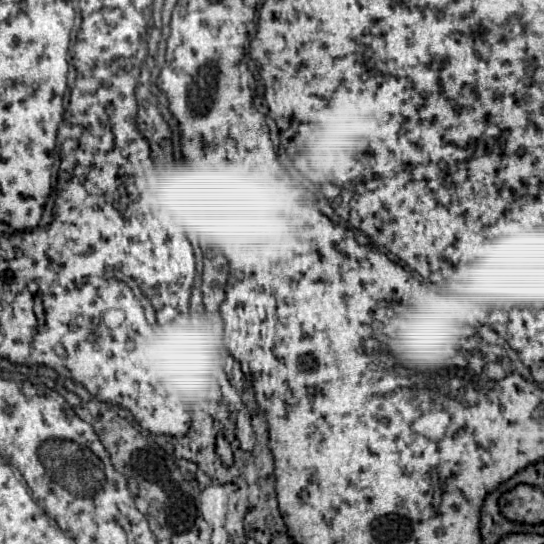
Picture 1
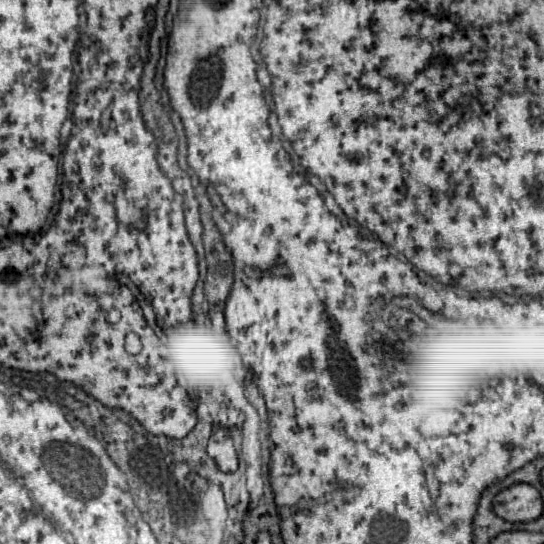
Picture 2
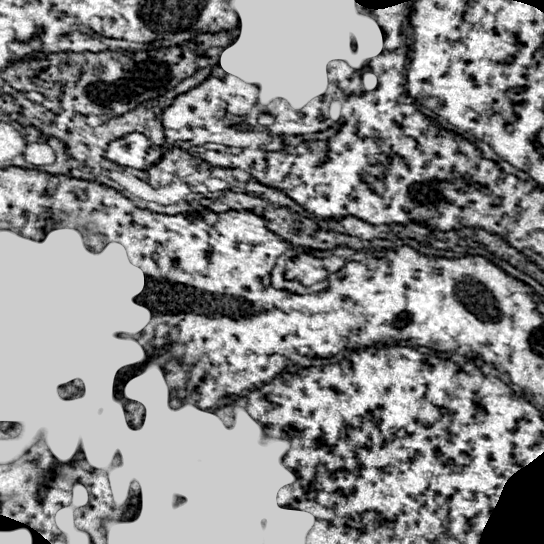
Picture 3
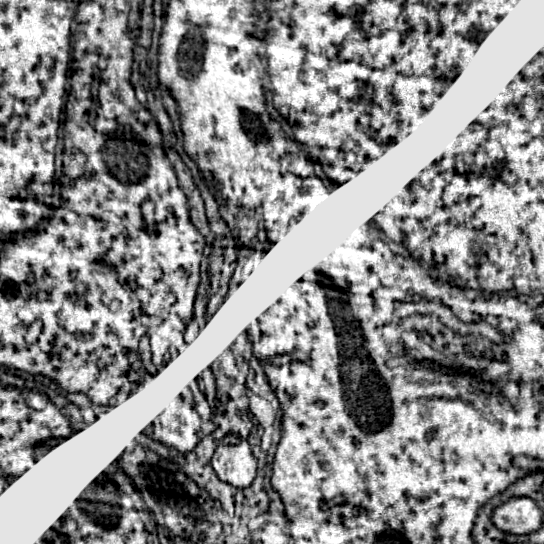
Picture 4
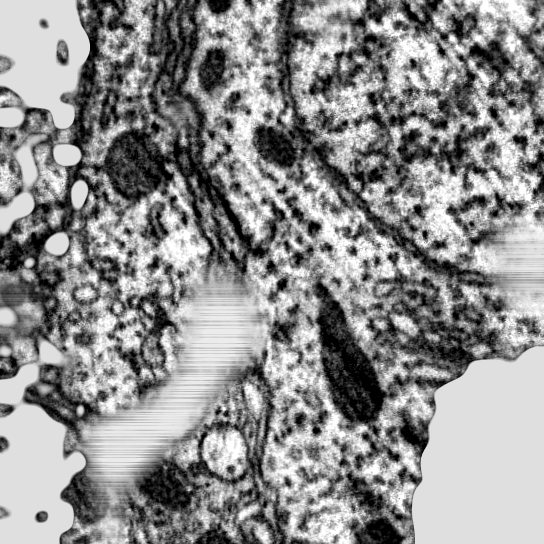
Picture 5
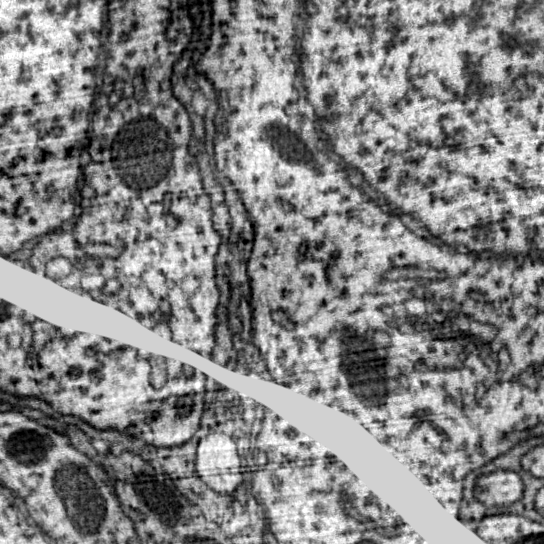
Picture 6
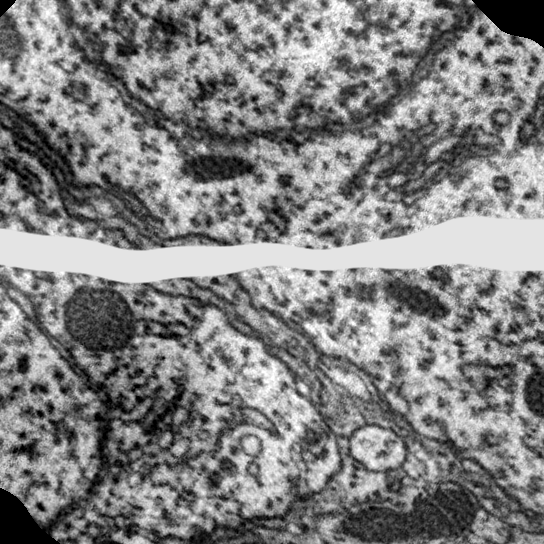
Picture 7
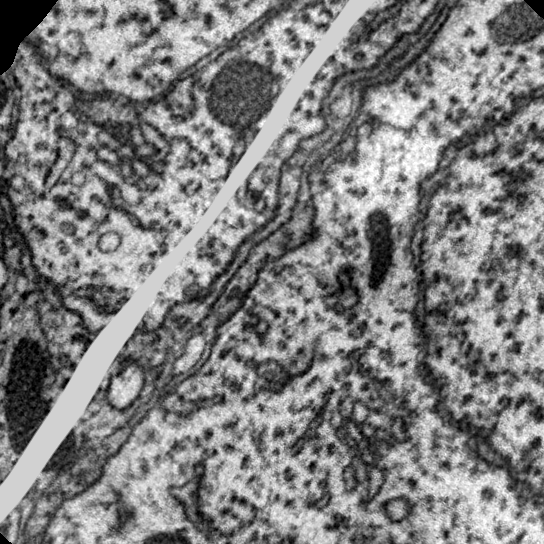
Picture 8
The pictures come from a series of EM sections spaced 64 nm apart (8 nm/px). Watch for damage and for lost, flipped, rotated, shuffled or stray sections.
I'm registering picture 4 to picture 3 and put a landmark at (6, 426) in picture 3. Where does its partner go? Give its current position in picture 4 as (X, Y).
(539, 461)

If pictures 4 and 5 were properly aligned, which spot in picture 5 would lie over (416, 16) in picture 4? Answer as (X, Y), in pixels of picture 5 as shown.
(429, 29)

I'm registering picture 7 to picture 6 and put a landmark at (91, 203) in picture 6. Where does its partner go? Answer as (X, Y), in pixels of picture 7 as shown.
(104, 385)

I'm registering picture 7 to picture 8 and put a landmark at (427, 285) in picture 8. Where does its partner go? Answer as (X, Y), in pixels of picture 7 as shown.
(271, 119)

